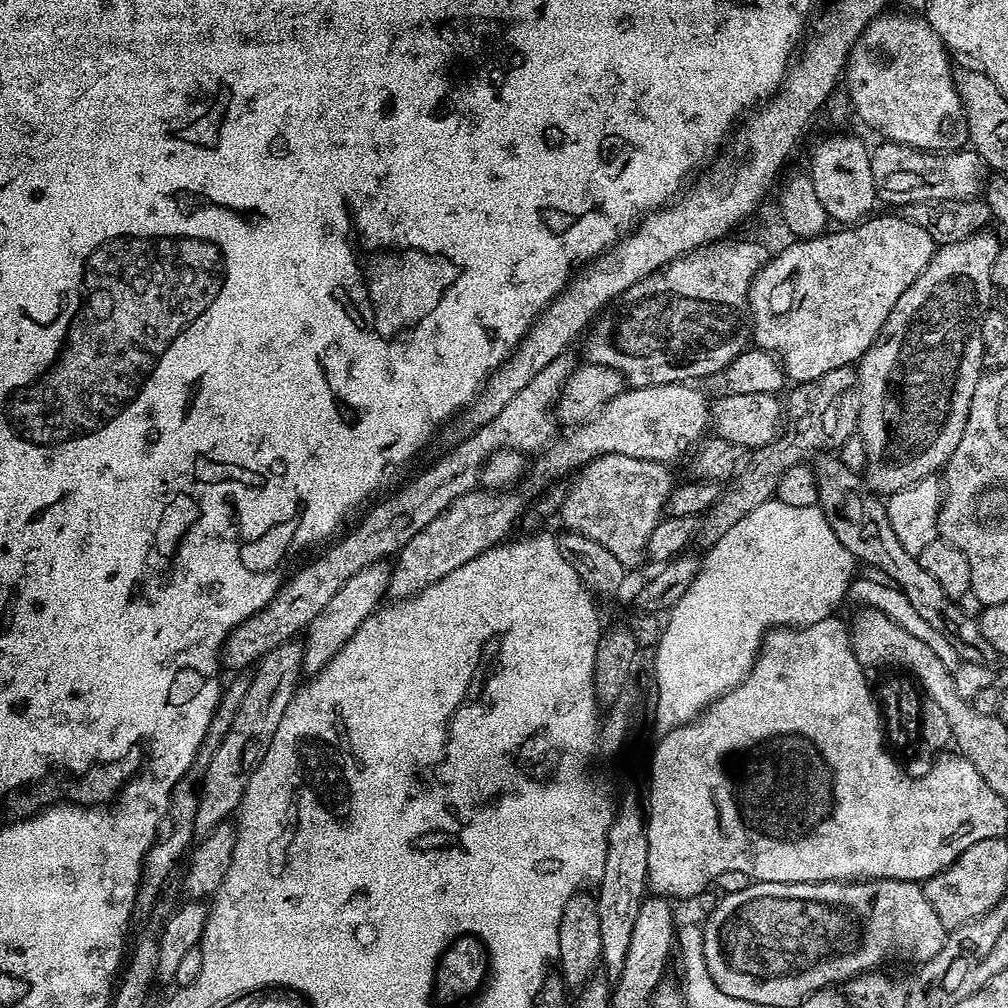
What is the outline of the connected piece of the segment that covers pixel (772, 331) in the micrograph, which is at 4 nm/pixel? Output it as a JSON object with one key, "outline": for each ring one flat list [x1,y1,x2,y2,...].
{"outline":[[896,214,896,216,875,216,865,218,855,226,844,226,836,230,840,232,828,230,821,235,812,236,808,239,793,239,791,241,793,244,786,245,777,256,776,253,769,255,768,261,758,270,748,295,748,310,754,317,754,323,750,328,750,336,755,347,763,348,765,352,772,353,784,365,789,381,796,384,810,382,812,379,819,379,832,370,837,370,838,367,852,366,861,360,866,354,866,350,874,342,874,338,878,338,886,318,890,318,890,310,894,310,894,302,898,302,898,298,902,298,902,294,906,294,906,290,914,282,914,278,918,278,918,274,922,274,922,270,926,270,932,253,936,251,938,247,936,241,930,238,930,234,926,234,926,230,922,230,922,226,918,226,912,220,905,220,903,215,900,214]]}

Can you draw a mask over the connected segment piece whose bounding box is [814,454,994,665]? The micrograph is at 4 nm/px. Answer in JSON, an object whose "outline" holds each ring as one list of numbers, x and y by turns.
{"outline":[[834,454,819,455,814,462,816,485,818,486,818,507,824,511,830,530,834,530,834,538,842,542,842,546,857,561,873,564,881,577,887,578,899,589,899,594,910,600,914,609,930,622,954,646,959,659,969,664,989,663,994,653,990,642,982,636,980,621,975,615,967,616,955,599,947,596,946,590,920,565,917,557,911,556,898,542,898,534,894,534,894,526,890,526,890,518,885,501,864,483,861,473,850,470,844,462]]}

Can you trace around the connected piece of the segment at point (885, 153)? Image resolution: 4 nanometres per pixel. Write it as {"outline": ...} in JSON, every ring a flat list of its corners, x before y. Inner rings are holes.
{"outline":[[884,142,881,145,881,148,873,147,870,155,876,194,883,203,885,200,888,204,903,206,934,200,970,200,981,195,985,169,976,152,925,152,922,148,907,148,904,144]]}

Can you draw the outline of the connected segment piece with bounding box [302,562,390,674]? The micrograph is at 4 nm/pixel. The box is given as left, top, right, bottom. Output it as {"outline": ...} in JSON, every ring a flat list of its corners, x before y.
{"outline":[[387,563,370,564,358,570,358,574,354,574,354,578,350,578,346,586,342,586,342,590,338,590,338,594,334,594,334,598,326,602,326,607,318,613,318,618,314,618,314,622,308,624,302,636,304,646,302,668,305,673,315,674,322,671,326,662,330,662,330,658,334,658,334,654,338,654,338,650,346,646,346,642,358,630,358,626,362,626,362,622,366,622,366,618,381,607,382,599,388,590,389,571]]}

